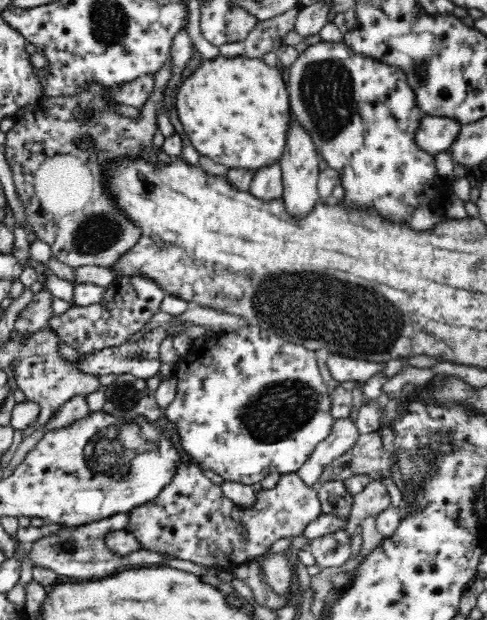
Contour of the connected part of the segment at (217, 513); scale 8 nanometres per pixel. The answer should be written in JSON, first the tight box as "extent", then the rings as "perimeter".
{"extent":[128,462,322,572],"perimeter":[[[195,462],[179,464],[175,478],[171,480],[161,493],[153,500],[135,507],[128,512],[128,532],[131,532],[141,550],[168,554],[179,560],[189,560],[205,568],[219,568],[232,572],[235,567],[255,561],[261,554],[267,552],[277,540],[300,537],[307,528],[322,513],[317,487],[307,486],[296,472],[281,475],[281,479],[271,489],[261,489],[255,493],[255,503],[246,508],[223,495],[219,484],[213,483]]]}

